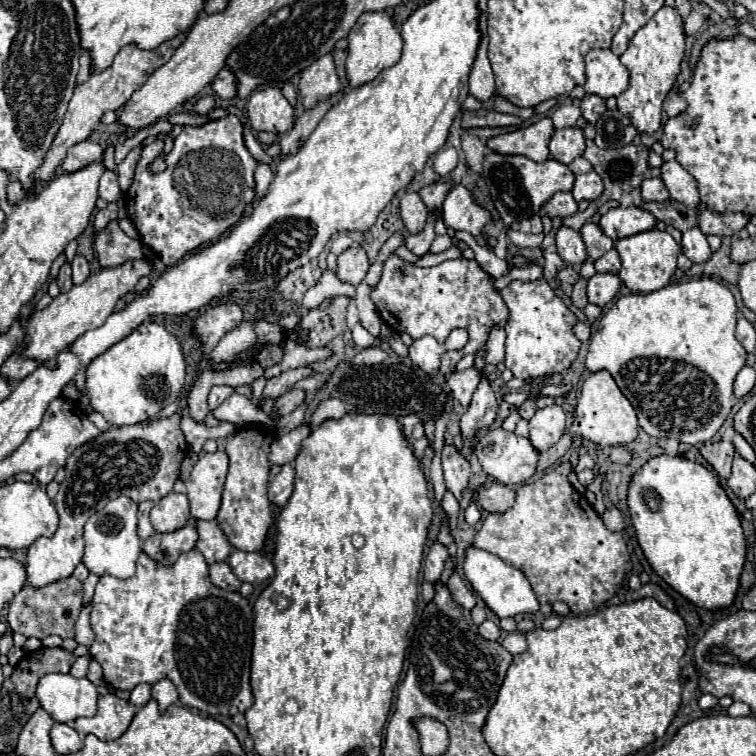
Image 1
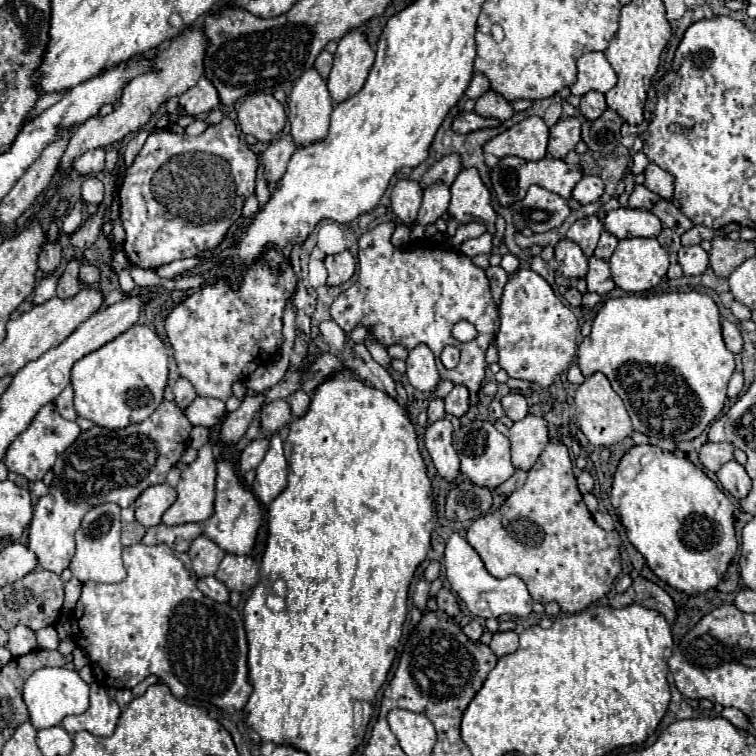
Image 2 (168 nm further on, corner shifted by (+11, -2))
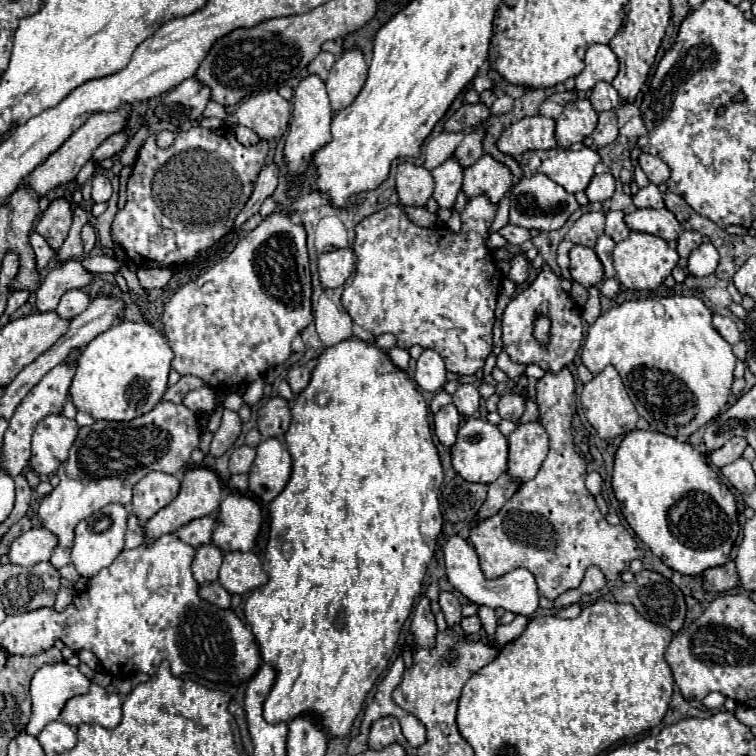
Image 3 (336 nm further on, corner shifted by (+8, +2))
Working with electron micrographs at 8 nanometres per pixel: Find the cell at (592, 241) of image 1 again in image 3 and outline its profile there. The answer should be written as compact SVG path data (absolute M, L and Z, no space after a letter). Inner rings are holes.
M587 212L569 228L569 238L573 244L593 248L597 238L603 234L603 228L605 228L605 214L603 212Z

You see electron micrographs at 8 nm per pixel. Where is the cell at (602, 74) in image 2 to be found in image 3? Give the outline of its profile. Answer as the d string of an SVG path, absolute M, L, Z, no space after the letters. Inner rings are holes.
M593 44L585 54L585 70L575 78L577 90L591 90L597 82L611 82L619 72L617 56L607 44Z

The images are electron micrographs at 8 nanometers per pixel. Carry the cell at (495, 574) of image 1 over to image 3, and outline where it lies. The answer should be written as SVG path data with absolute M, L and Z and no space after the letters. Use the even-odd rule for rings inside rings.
M451 536L443 548L443 554L445 554L445 570L447 570L449 584L455 590L459 590L467 600L471 600L475 606L489 606L489 608L501 606L513 614L523 614L523 616L531 616L537 610L539 594L537 594L535 578L529 570L517 568L501 578L489 580L479 568L479 558L477 558L475 548L461 536Z

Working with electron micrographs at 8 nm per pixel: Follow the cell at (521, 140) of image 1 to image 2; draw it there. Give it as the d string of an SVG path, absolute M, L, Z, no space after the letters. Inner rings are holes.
M532 116L486 142L484 152L494 154L498 158L518 156L524 160L540 160L546 156L546 146L548 146L548 126L544 124L542 118Z

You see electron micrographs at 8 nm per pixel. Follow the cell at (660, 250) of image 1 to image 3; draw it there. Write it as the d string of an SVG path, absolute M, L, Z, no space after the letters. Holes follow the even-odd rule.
M631 232L625 240L621 240L613 250L613 264L617 270L617 280L621 286L631 290L653 290L657 288L677 266L679 254L667 246L667 242L653 234Z

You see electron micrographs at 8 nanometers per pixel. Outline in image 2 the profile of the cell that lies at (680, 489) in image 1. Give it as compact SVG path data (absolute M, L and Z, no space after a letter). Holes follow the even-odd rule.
M654 444L632 446L618 462L610 500L626 528L628 540L646 558L648 566L660 580L686 594L704 594L706 590L718 586L730 560L738 550L738 542L734 534L734 514L732 514L734 506L728 500L728 496L716 486L716 482L712 482L688 458L676 456L674 452L662 450ZM706 526L718 528L714 530L718 534L712 534L710 538L710 534L704 532Z

